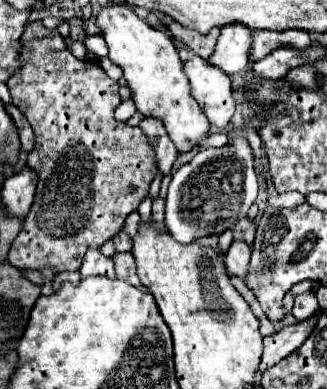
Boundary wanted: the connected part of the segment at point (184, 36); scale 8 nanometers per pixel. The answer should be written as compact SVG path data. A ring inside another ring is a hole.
M159 16L159 22L165 26L165 28L169 28L171 30L171 34L173 34L173 38L177 38L177 40L181 40L189 50L193 50L197 56L201 56L201 58L209 58L211 56L211 52L213 52L213 48L215 48L215 44L217 44L217 38L219 38L219 28L213 28L209 34L199 34L199 32L195 32L195 30L189 30L189 28L183 28L179 22L175 22L175 20L171 20L169 16Z

